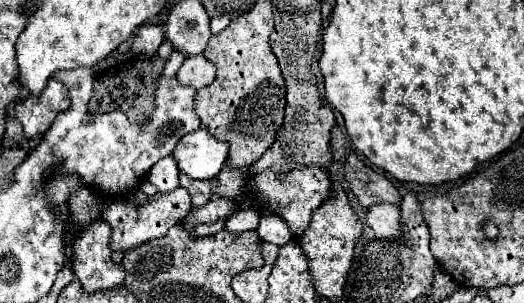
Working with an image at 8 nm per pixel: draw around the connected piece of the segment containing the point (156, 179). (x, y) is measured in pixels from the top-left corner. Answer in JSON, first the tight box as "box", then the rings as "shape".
{"box":[148,156,179,192],"shape":[[[166,156],[164,160],[158,160],[150,174],[148,180],[160,190],[160,192],[170,192],[179,187],[179,169],[176,166],[174,156]]]}

